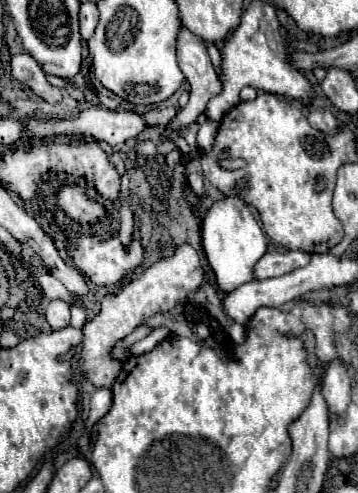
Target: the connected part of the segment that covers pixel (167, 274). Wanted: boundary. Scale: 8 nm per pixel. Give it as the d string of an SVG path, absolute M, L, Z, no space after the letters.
M177 245L175 253L165 259L159 259L155 265L145 269L135 281L127 283L115 295L105 297L101 303L101 313L85 323L83 327L83 353L81 353L81 371L89 377L89 381L97 387L111 387L122 369L123 364L111 357L111 347L115 341L129 335L155 313L168 312L179 303L185 301L191 293L195 293L203 283L203 267L199 253L189 245Z

